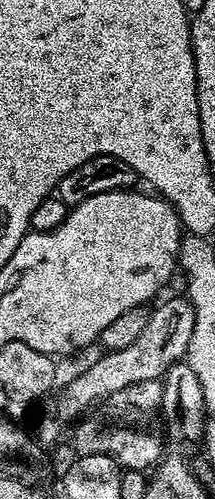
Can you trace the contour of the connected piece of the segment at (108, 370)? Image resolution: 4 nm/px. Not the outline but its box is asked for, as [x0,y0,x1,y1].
[57,297,195,423]

